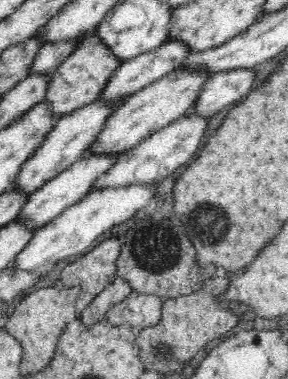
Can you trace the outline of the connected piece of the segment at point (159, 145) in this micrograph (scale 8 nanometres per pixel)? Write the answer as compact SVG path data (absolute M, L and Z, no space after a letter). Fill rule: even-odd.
M199 115L193 117L179 117L169 126L159 130L155 135L143 140L135 148L121 153L115 164L107 172L100 173L93 181L88 194L94 191L105 190L106 188L123 188L131 186L146 186L156 184L161 179L169 177L179 166L187 164L191 156L199 150L199 144L207 129L209 116L201 118Z

